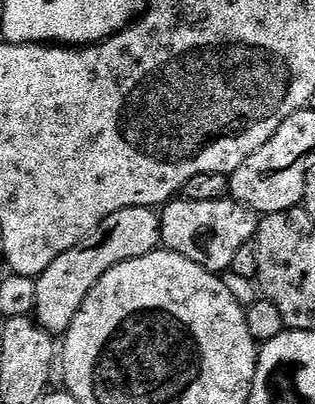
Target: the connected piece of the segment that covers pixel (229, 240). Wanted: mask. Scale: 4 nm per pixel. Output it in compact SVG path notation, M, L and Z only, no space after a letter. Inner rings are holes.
M176 197L162 208L159 215L159 237L166 250L181 253L181 257L189 257L189 261L201 265L207 271L223 273L233 265L237 249L254 240L255 232L259 229L259 220L260 216L256 212L236 203L230 197L221 201L189 201Z

